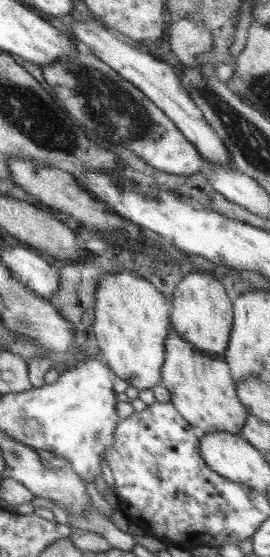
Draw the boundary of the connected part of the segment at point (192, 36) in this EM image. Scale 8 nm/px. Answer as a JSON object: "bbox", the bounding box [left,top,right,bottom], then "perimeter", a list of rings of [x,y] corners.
{"bbox":[169,17,213,67],"perimeter":[[[181,17],[170,28],[169,44],[176,58],[184,66],[200,67],[201,64],[197,62],[196,56],[213,50],[213,36],[207,25],[189,17]]]}

